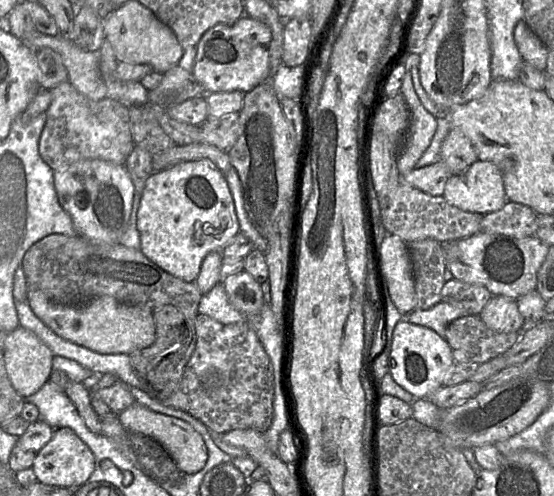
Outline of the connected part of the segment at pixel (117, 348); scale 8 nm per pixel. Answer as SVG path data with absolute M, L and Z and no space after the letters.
M28 288L27 301L34 314L58 336L101 354L127 354L150 347L156 339L153 312L101 296L79 306L53 302L43 292Z

